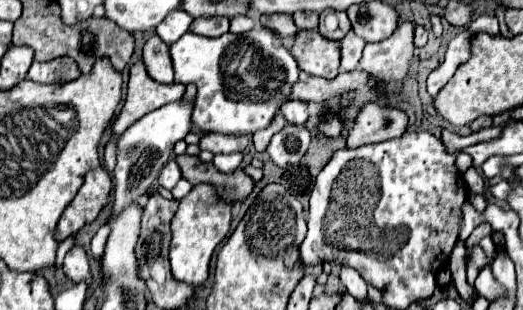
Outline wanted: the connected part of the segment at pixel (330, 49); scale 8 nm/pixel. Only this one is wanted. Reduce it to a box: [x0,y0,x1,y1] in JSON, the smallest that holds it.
[291,30,341,78]

